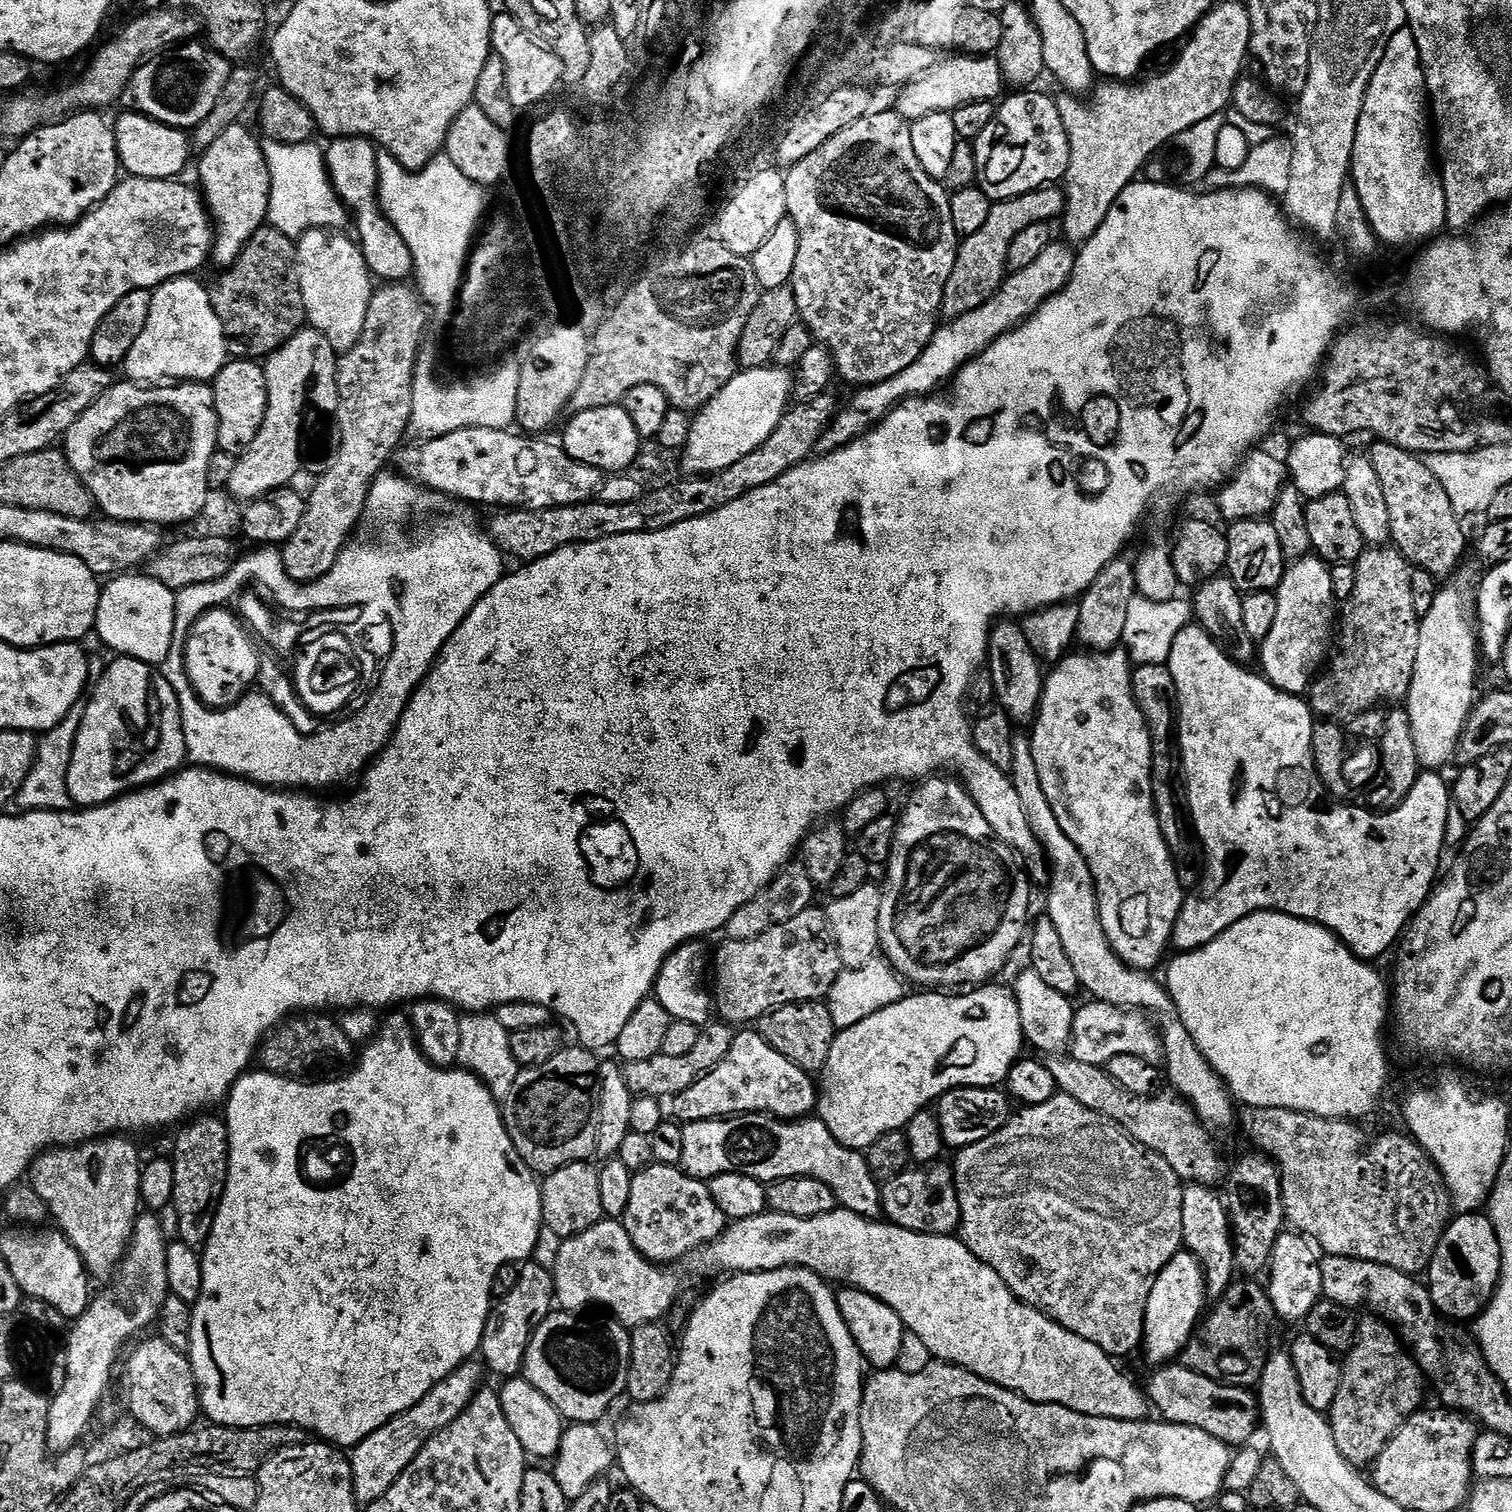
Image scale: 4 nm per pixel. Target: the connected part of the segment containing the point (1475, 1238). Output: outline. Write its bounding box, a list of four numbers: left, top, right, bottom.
[1426,1215,1502,1321]

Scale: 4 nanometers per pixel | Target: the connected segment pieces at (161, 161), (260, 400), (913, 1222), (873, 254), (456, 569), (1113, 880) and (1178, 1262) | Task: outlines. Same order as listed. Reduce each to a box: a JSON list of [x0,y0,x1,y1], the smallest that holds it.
[[114,110,194,180],[211,359,268,454],[880,1162,960,1236],[784,111,958,389],[162,470,506,790],[1030,646,1186,970],[1142,1250,1208,1366]]

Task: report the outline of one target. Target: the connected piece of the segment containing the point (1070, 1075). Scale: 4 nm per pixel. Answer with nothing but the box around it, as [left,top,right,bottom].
[1046,1054,1226,1186]

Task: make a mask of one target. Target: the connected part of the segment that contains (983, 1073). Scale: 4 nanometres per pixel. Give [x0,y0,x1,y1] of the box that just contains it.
[816,982,1026,1150]

